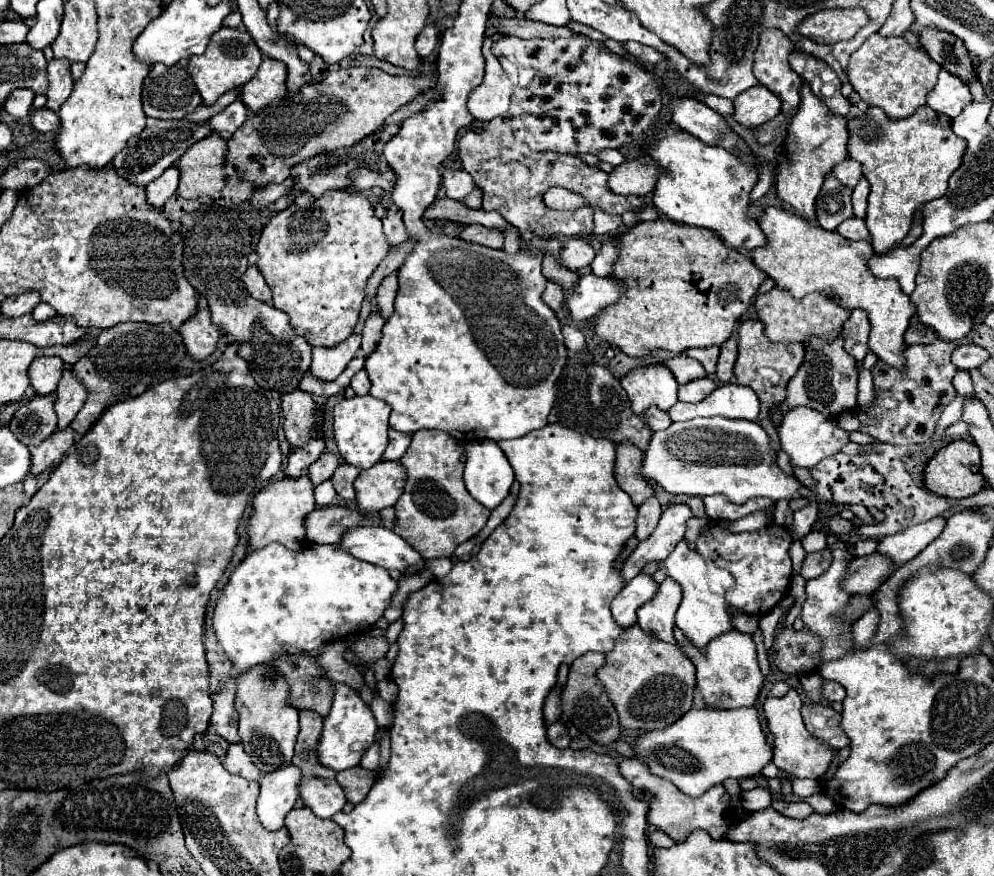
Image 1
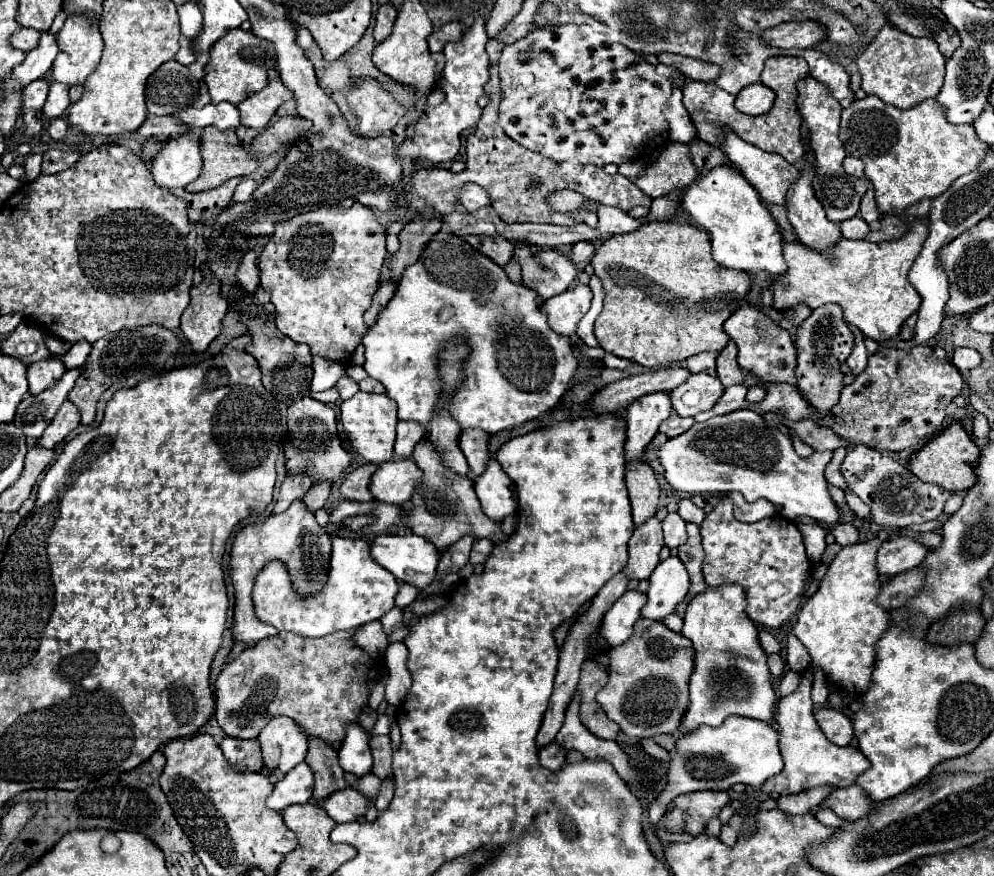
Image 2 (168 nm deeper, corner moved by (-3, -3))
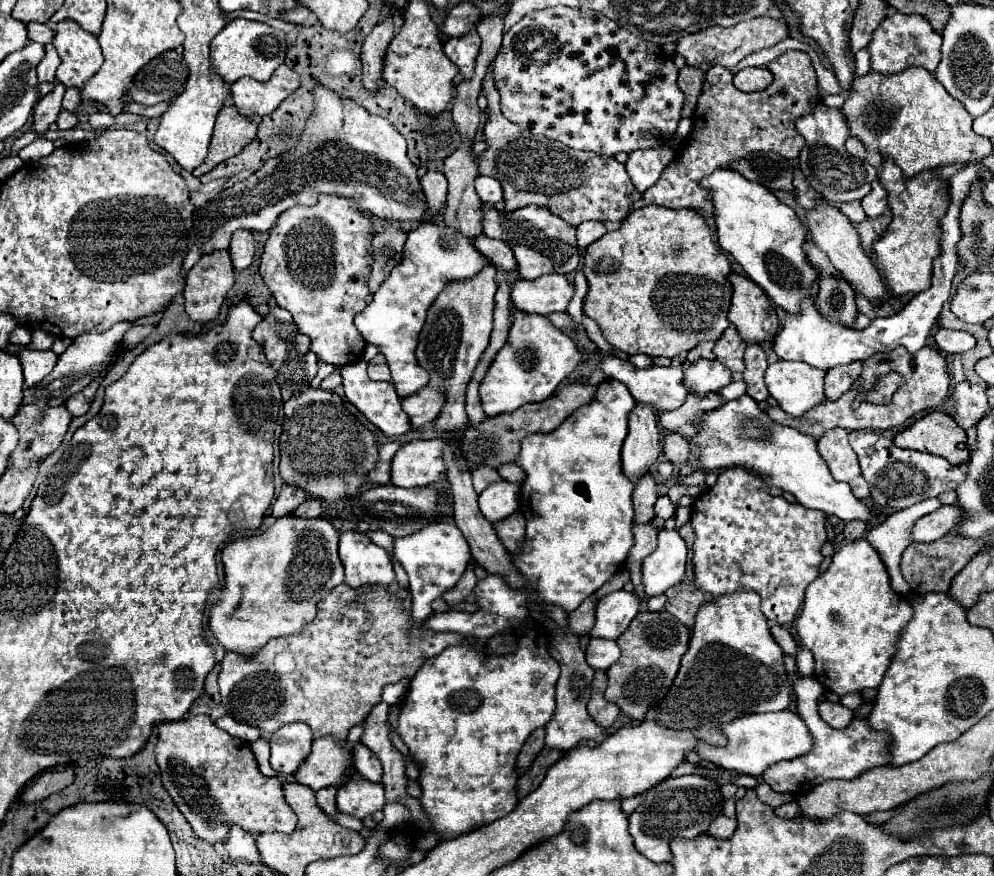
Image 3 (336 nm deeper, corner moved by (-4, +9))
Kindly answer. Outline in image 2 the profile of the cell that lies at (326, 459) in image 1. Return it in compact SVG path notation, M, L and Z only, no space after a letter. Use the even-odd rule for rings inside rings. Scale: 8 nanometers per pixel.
M317 481L311 485L311 489L305 493L303 501L305 505L311 509L311 511L317 511L319 507L323 507L327 503L327 497L329 497L329 489L331 489L331 483L329 481Z

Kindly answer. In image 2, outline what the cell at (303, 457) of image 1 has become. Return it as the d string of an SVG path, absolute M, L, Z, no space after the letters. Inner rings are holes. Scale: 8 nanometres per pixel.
M297 473L297 475L289 475L285 477L283 485L281 485L281 491L279 491L279 497L277 497L277 503L273 507L273 513L281 513L285 511L295 499L303 499L305 495L305 489L311 487L311 477L305 475L305 473Z

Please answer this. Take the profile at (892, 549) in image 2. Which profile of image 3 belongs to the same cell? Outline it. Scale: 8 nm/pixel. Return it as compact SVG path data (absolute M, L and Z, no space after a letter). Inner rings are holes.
M942 505L938 511L916 521L912 529L912 539L918 543L930 543L940 539L942 535L956 529L964 519L964 511L960 505Z

